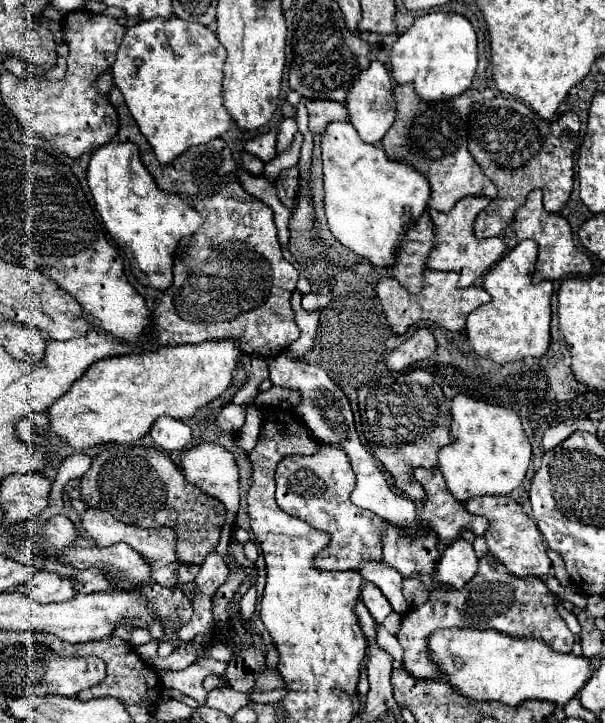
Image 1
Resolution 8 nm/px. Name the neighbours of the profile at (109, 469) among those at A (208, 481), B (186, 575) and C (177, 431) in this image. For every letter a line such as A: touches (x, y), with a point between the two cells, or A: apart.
A: touches (208, 495)
B: touches (190, 563)
C: touches (161, 449)

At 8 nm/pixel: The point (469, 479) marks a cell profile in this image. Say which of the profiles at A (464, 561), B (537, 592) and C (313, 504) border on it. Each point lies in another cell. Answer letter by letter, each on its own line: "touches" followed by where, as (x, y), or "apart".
A: apart
B: apart
C: apart

